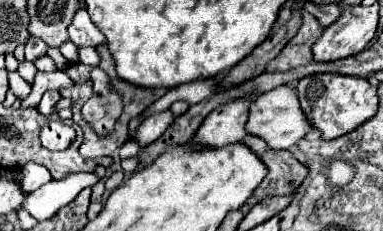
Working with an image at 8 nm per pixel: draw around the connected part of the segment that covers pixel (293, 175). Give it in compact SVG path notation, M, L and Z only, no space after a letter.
M247 134L241 142L247 144L269 170L265 182L261 182L261 186L253 192L253 198L249 198L249 202L241 208L243 214L247 214L263 198L293 194L307 178L307 168L289 150L271 150L263 138L253 134Z

